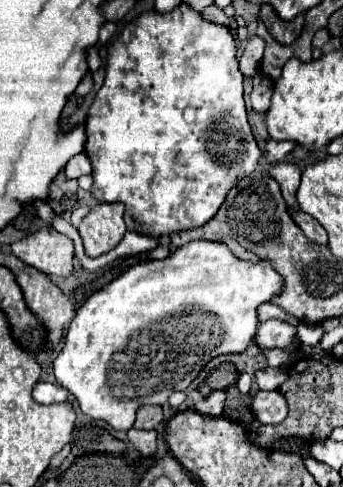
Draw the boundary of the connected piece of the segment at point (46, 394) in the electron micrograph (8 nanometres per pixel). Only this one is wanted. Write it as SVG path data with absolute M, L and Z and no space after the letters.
M38 381L32 389L32 399L40 405L52 405L52 403L62 403L66 401L68 391L64 391L60 385L52 385L46 381Z

